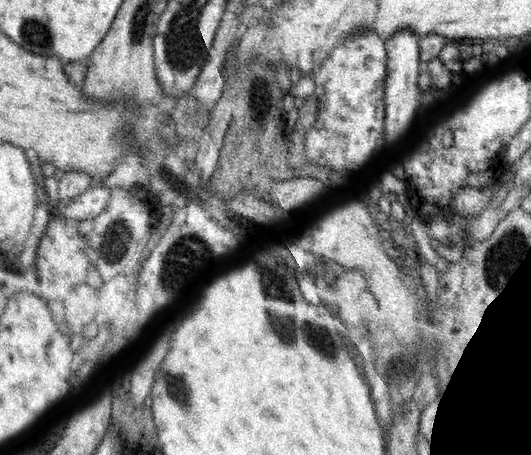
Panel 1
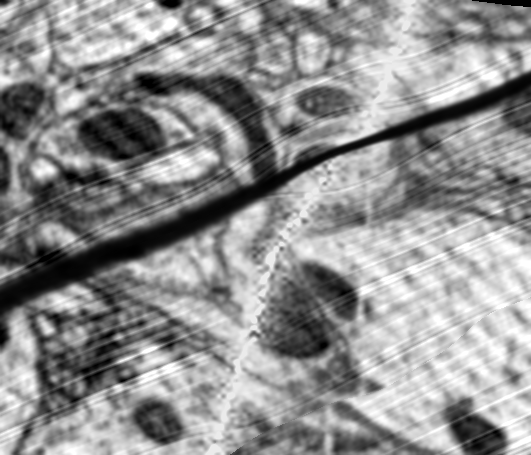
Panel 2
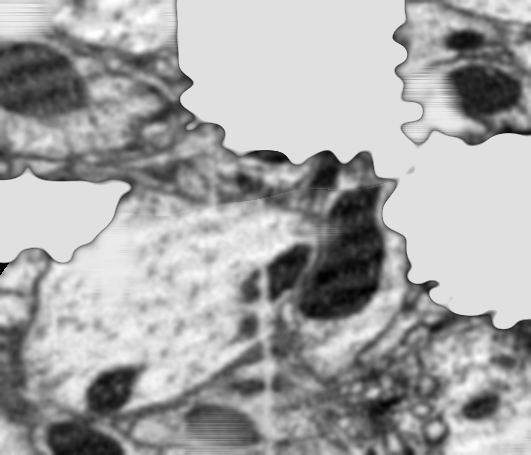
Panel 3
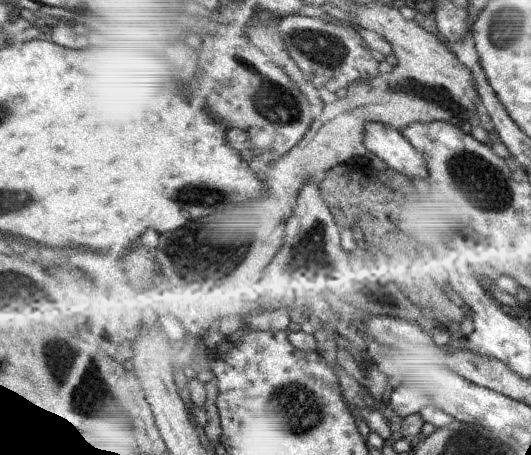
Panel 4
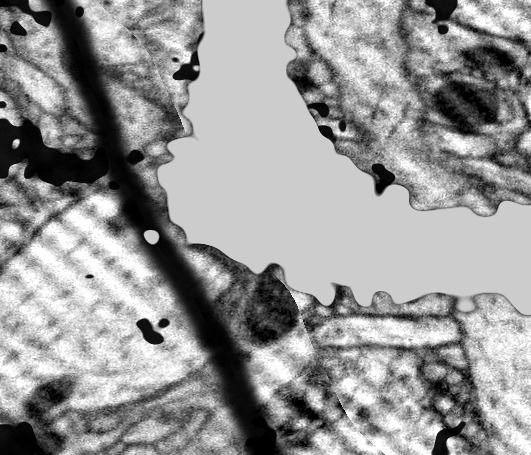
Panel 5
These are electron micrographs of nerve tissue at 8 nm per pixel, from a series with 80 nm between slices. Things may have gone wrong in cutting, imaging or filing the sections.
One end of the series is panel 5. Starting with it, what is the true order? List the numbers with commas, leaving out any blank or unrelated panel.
5, 1, 3, 2, 4

